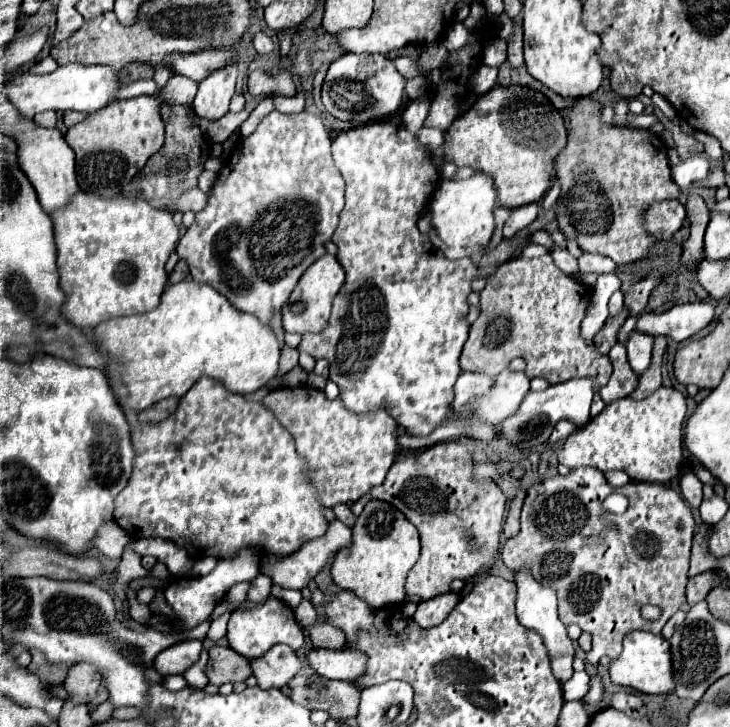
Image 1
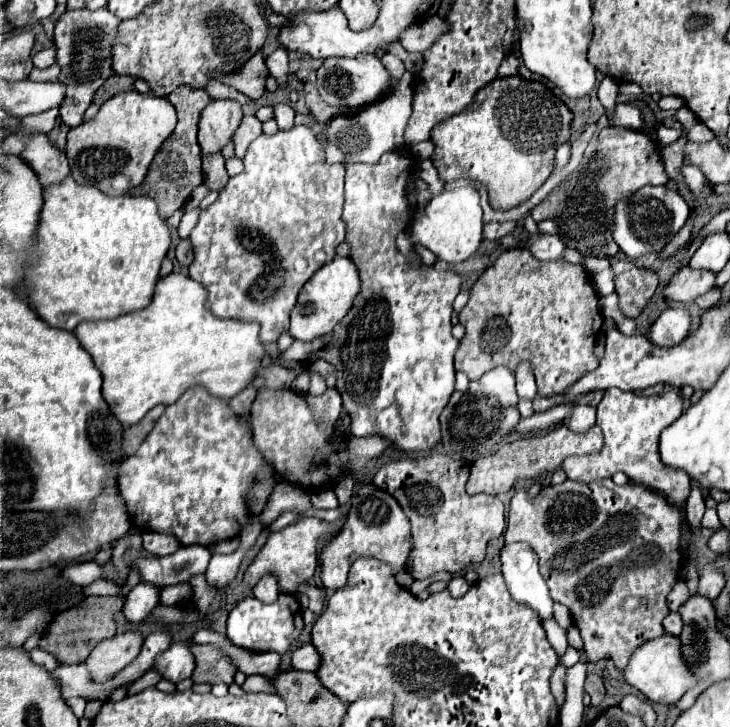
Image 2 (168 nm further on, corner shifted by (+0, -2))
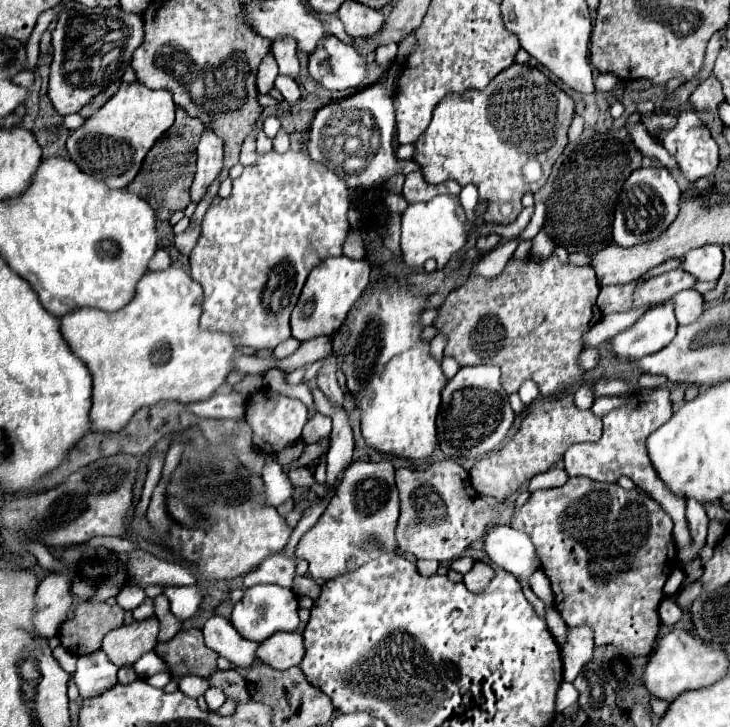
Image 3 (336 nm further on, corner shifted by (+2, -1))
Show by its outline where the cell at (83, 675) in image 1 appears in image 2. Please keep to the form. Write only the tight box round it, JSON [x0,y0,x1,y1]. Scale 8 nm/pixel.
[86,632,144,680]

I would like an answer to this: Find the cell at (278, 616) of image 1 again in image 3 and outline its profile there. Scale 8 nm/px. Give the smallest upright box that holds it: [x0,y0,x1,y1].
[230,585,298,643]

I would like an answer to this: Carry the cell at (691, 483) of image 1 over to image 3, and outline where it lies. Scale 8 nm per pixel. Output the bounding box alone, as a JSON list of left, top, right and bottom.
[680,499,708,565]

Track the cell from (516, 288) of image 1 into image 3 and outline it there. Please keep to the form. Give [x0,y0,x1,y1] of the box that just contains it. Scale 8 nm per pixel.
[434,255,602,397]

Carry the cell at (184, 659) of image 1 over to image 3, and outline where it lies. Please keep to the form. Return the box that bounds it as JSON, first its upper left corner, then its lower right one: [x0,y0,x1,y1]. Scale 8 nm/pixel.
[176,675,210,699]

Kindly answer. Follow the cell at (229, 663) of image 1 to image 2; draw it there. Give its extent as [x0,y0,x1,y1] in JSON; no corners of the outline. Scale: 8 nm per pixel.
[188,642,236,684]

